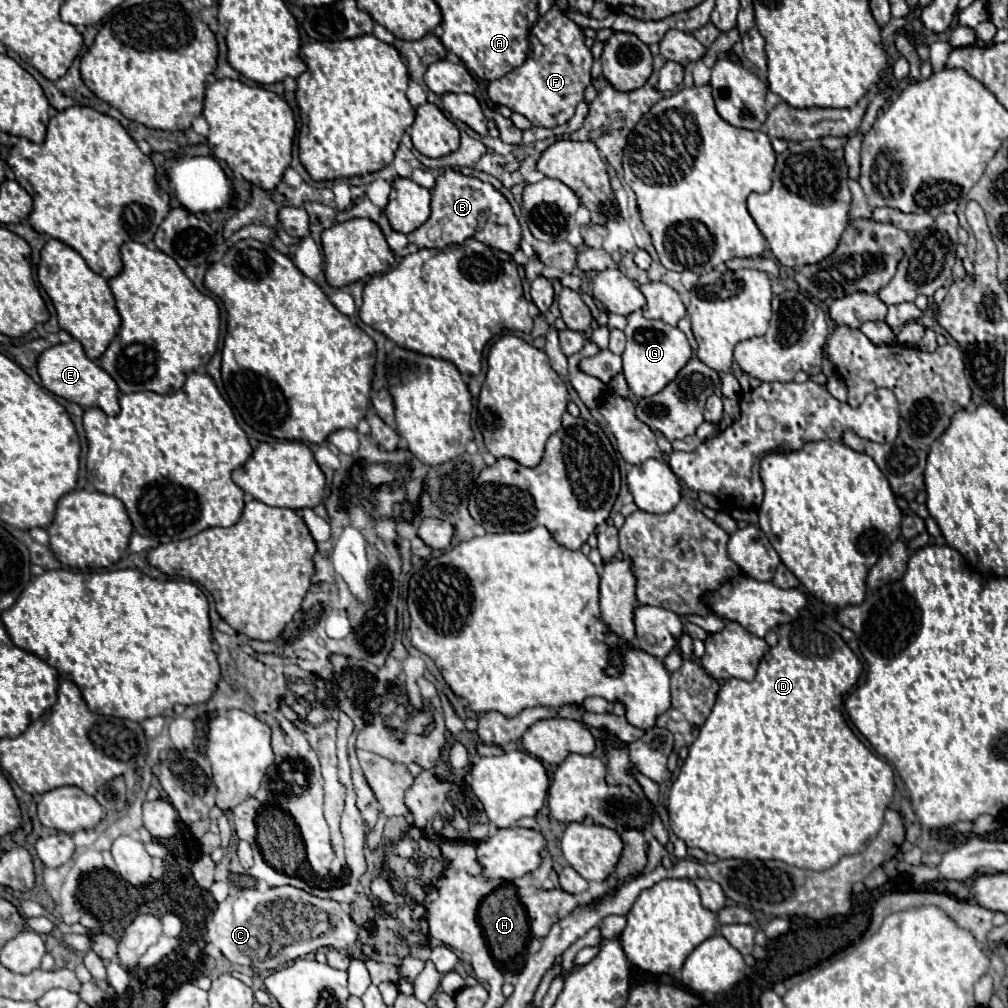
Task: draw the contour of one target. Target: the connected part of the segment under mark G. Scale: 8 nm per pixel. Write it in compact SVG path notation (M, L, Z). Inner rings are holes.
M631 312L631 316L627 316L625 336L627 348L621 354L623 374L631 392L639 398L653 396L663 390L691 358L691 346L687 342L687 336L677 326L663 324L661 320L647 320L641 312Z

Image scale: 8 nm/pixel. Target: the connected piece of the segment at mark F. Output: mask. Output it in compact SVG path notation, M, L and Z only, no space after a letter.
M557 6L537 20L531 28L535 44L523 66L511 70L503 78L489 82L487 96L493 104L501 104L529 118L533 126L555 128L575 114L577 104L583 100L583 90L591 84L593 56L585 46L581 28L569 20Z

